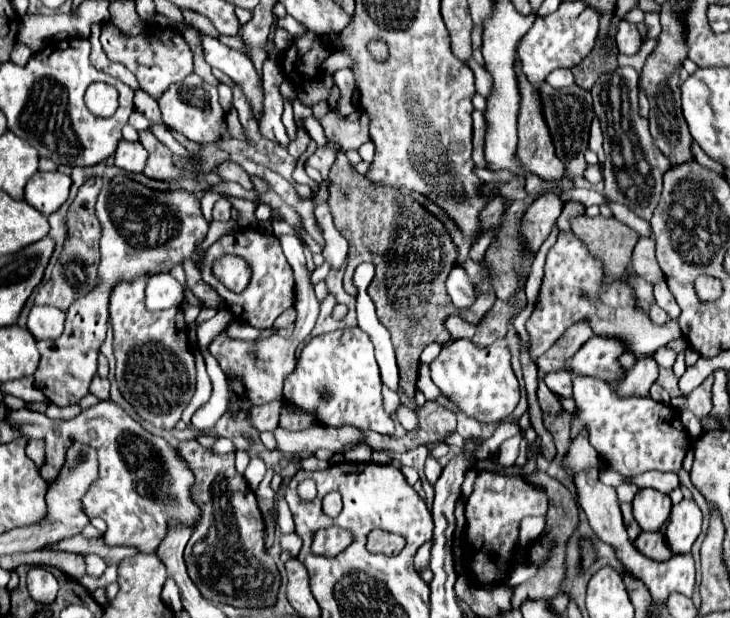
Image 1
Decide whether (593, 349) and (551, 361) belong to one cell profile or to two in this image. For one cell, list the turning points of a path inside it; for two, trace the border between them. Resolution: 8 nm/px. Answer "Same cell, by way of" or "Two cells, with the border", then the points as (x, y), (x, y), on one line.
Two cells, with the border (569, 365), (570, 360), (573, 358), (573, 355), (576, 355), (577, 351), (581, 349), (581, 347), (594, 335)

